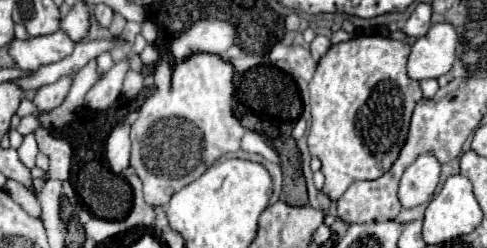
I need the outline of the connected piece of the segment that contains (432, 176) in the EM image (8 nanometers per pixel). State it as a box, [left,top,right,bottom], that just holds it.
[398,152,442,208]

